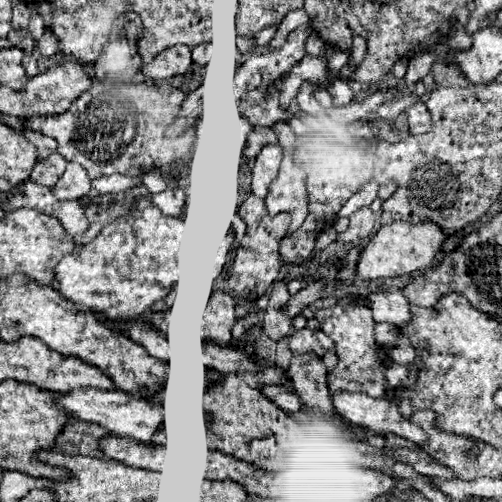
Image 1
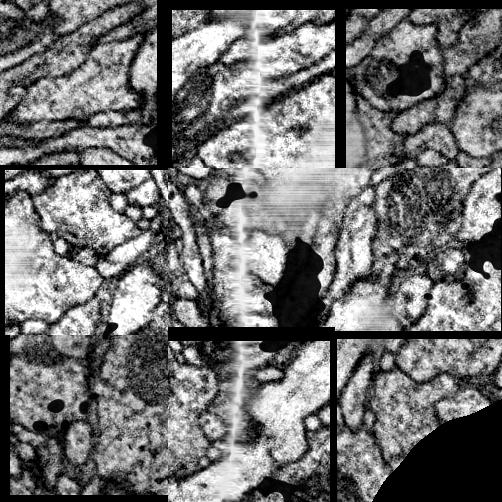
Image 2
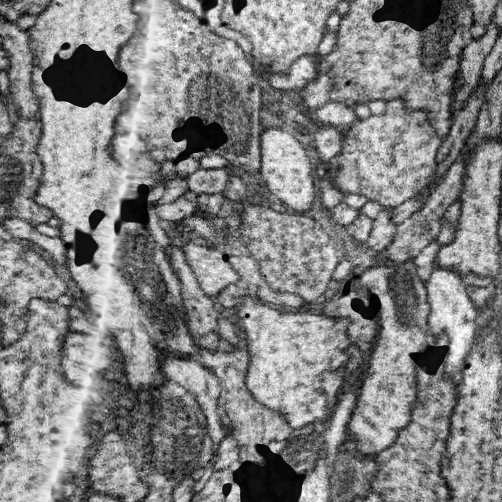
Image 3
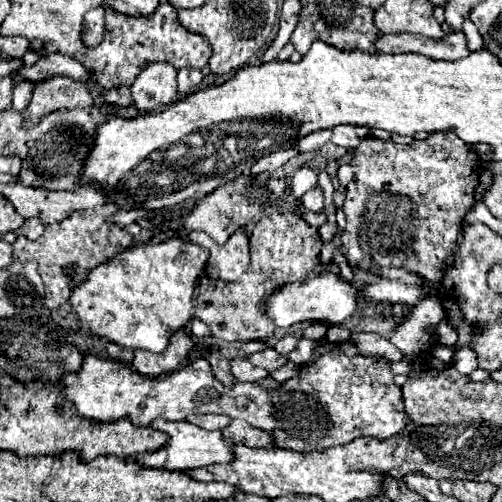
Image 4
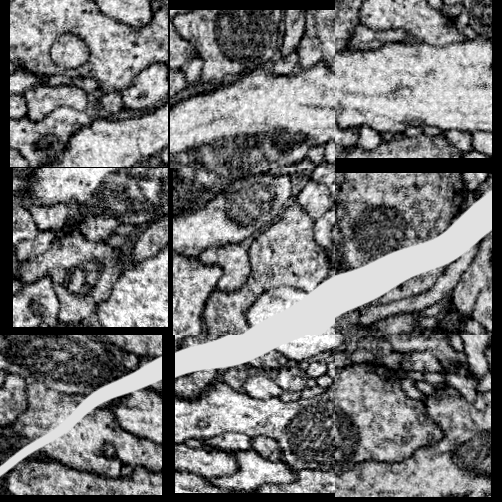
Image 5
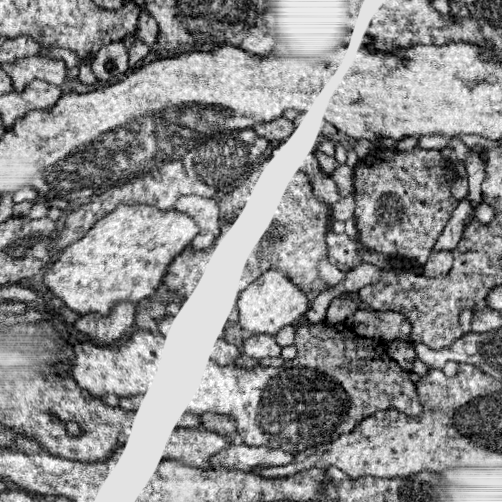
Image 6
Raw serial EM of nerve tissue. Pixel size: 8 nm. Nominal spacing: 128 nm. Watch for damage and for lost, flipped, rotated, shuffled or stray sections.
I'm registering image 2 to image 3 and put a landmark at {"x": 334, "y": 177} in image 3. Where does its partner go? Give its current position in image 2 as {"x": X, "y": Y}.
{"x": 119, "y": 241}

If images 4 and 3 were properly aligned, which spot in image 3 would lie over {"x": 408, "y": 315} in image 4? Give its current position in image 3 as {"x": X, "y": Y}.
{"x": 296, "y": 98}

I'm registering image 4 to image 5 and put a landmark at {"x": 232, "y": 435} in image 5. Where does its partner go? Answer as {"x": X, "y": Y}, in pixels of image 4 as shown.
{"x": 193, "y": 417}

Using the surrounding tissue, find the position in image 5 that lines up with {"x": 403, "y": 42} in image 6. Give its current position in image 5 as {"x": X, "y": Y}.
{"x": 403, "y": 45}

